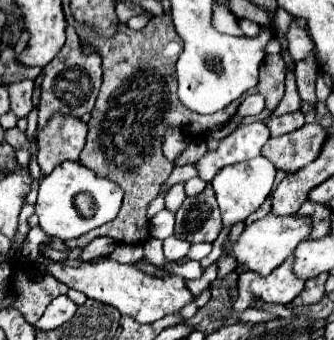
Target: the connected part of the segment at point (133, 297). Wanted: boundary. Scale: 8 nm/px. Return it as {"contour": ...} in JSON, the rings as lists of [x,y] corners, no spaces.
{"contour":[[[108,257],[82,263],[80,267],[68,267],[62,263],[54,263],[50,259],[40,259],[38,271],[56,277],[56,281],[62,281],[70,289],[84,293],[88,299],[96,299],[100,303],[116,307],[122,315],[130,315],[138,323],[152,323],[168,313],[178,313],[188,301],[196,301],[198,307],[204,307],[210,301],[210,289],[204,289],[204,293],[194,299],[182,277],[174,277],[174,275],[156,277],[142,271],[136,265],[122,265]]]}

